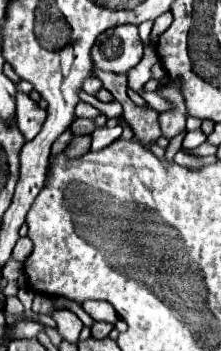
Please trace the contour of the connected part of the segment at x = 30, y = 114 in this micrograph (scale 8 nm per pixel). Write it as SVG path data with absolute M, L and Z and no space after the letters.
M18 93L16 101L18 101L18 107L16 107L18 127L26 135L26 139L32 139L40 131L42 119L46 119L46 111L40 109L26 93Z

